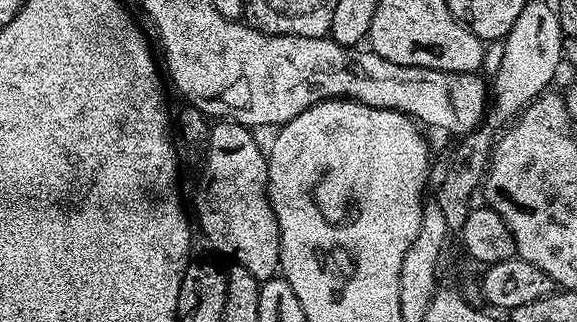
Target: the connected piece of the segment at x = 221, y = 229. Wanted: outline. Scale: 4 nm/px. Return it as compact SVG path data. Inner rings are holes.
M218 120L208 130L209 154L205 157L205 190L197 197L201 233L217 253L255 275L260 283L278 276L281 236L269 201L269 163L266 150L253 138L254 130L234 121Z

